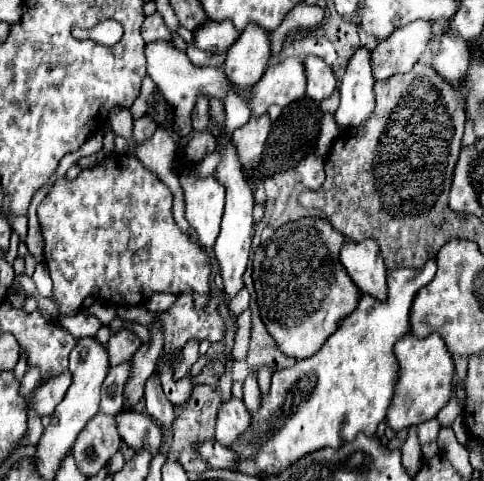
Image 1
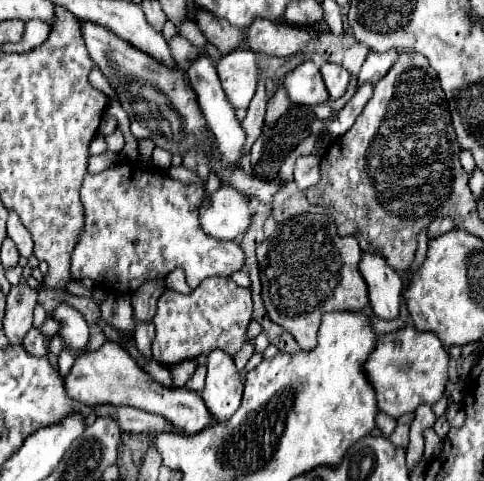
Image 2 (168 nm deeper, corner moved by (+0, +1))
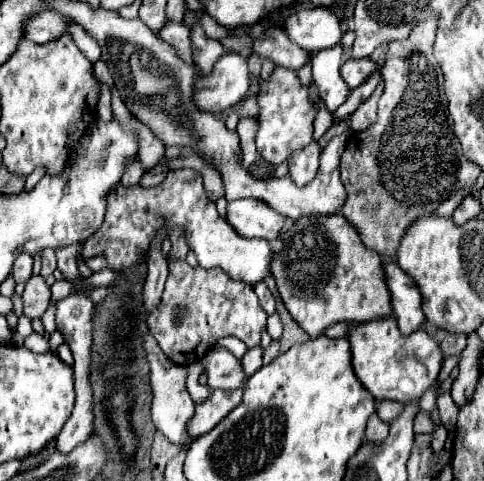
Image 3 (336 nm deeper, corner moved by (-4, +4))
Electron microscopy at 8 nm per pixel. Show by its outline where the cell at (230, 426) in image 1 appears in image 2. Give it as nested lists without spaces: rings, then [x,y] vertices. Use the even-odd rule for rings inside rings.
[[[211,351],[207,355],[207,383],[203,389],[203,401],[213,417],[213,423],[225,423],[239,409],[243,393],[241,375],[225,351]]]

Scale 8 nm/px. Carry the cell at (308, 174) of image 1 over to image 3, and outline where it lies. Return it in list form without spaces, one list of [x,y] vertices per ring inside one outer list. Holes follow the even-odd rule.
[[[313,140],[309,146],[293,150],[287,158],[289,162],[289,178],[297,184],[297,186],[305,186],[315,178],[315,172],[319,170],[319,156],[321,156],[321,148],[319,144]]]

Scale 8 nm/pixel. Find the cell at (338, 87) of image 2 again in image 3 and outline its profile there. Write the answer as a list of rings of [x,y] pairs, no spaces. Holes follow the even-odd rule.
[[[363,58],[363,60],[347,60],[341,68],[341,76],[343,80],[351,86],[357,88],[363,84],[363,80],[367,80],[373,72],[379,70],[379,64],[371,58]]]

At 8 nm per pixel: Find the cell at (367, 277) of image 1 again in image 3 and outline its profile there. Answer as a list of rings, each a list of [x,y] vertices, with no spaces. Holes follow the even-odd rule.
[[[395,262],[385,264],[385,276],[387,276],[387,286],[391,292],[391,302],[393,302],[393,312],[399,322],[401,334],[411,334],[421,324],[425,322],[425,314],[421,310],[421,292],[415,280],[403,272]]]

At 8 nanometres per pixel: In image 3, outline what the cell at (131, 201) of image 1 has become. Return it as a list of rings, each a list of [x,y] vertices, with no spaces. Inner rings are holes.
[[[187,168],[169,172],[165,182],[153,188],[125,188],[117,184],[115,192],[111,192],[107,200],[103,228],[99,228],[99,232],[87,244],[83,244],[83,256],[89,258],[103,254],[107,258],[107,266],[113,272],[129,270],[137,262],[139,254],[149,250],[151,240],[163,226],[167,226],[167,234],[171,234],[173,228],[183,228],[187,232],[189,248],[197,254],[197,262],[203,268],[221,268],[233,280],[241,280],[251,286],[263,282],[271,274],[271,260],[275,254],[269,242],[243,238],[227,220],[221,220],[215,204],[205,194],[201,174]]]

